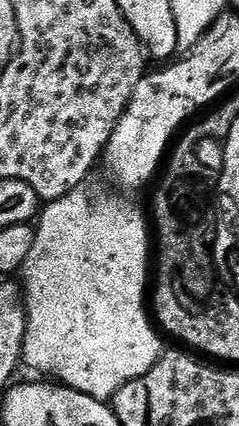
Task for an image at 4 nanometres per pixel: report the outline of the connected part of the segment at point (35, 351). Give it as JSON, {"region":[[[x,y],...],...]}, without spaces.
{"region":[[[84,188],[75,189],[72,193],[48,202],[36,218],[35,247],[31,247],[31,255],[27,255],[27,263],[19,274],[20,280],[23,282],[25,318],[27,319],[25,342],[21,355],[24,364],[26,366],[29,364],[37,372],[34,374],[44,375],[46,378],[66,385],[69,389],[79,391],[83,395],[91,395],[91,399],[96,401],[108,402],[119,391],[119,387],[123,387],[128,381],[134,381],[147,375],[147,371],[151,371],[151,367],[155,367],[155,363],[161,358],[163,352],[162,334],[155,328],[154,322],[147,312],[147,289],[145,293],[145,284],[148,281],[150,284],[151,281],[151,257],[149,261],[151,225],[147,217],[147,222],[145,222],[144,215],[131,202],[124,201],[121,197],[88,197],[85,192]]]}

